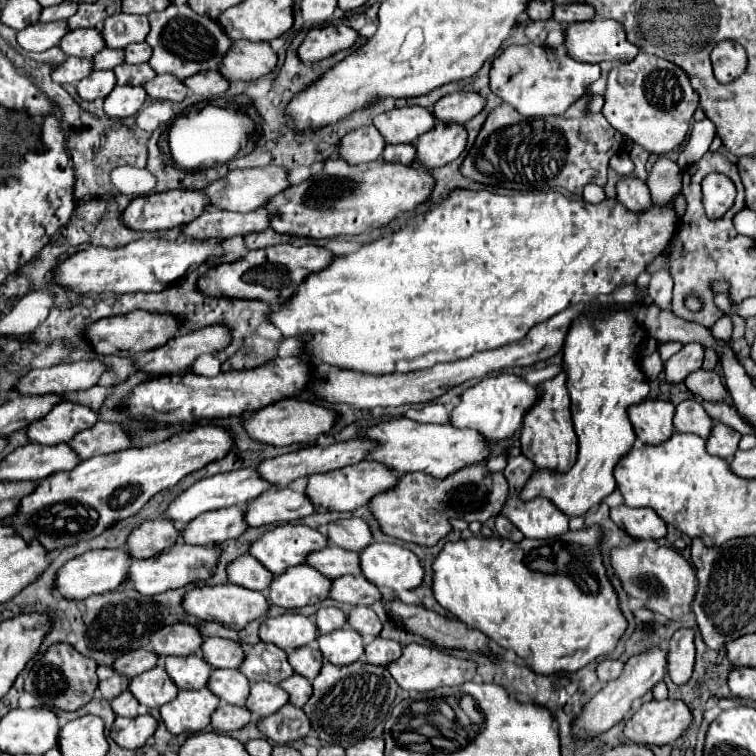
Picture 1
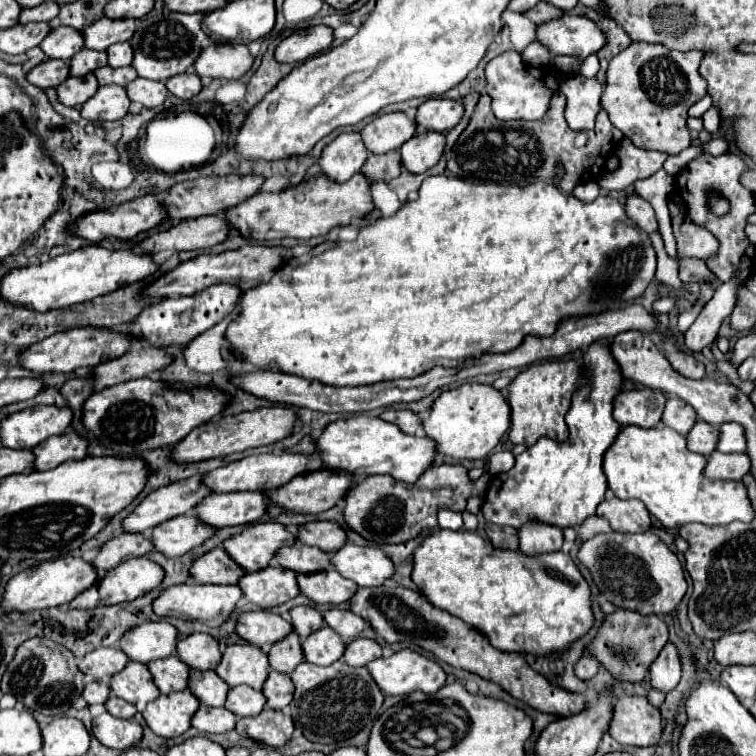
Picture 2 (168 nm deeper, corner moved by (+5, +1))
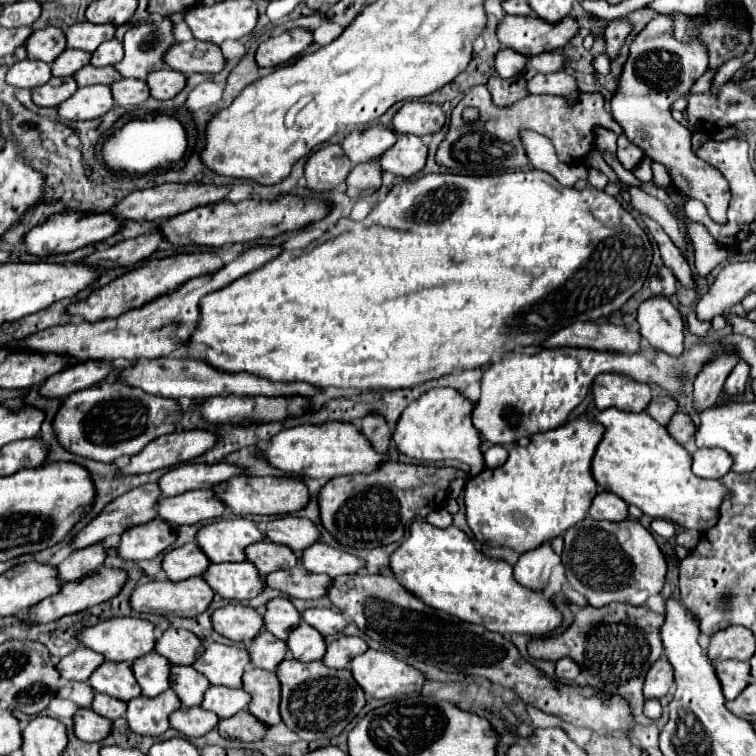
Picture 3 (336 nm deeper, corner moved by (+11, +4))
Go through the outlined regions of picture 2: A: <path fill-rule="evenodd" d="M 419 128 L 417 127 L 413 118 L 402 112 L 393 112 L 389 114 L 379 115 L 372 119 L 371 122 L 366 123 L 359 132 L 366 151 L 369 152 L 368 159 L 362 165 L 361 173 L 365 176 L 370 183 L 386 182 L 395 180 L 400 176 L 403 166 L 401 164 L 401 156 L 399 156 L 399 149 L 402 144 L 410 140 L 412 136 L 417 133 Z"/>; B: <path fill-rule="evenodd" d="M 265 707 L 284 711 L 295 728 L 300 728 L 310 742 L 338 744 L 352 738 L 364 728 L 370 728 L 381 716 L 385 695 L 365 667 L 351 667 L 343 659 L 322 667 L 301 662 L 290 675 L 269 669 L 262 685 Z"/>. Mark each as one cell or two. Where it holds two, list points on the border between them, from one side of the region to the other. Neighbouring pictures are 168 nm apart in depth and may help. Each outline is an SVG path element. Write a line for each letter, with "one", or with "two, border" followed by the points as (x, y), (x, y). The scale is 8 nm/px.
A: two, border (398, 150), (393, 149), (384, 154), (369, 153)
B: two, border (290, 675), (290, 681), (294, 689), (285, 710)

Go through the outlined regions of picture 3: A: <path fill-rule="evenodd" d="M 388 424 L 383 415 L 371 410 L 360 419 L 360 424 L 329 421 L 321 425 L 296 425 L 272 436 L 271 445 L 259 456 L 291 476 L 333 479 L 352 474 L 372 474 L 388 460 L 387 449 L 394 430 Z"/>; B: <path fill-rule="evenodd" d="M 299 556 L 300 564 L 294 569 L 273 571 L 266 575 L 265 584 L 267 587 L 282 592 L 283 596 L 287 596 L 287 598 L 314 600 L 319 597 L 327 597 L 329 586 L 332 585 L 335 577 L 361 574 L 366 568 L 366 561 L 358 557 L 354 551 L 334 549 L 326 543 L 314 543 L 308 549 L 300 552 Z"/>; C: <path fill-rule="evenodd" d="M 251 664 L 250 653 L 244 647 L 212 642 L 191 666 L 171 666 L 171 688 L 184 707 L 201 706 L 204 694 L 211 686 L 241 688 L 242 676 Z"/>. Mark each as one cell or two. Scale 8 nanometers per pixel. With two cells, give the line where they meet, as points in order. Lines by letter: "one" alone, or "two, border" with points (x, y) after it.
A: two, border (360, 424), (360, 431), (368, 442), (377, 451), (386, 452)
B: two, border (299, 566), (309, 572), (325, 573), (332, 579)
C: two, border (190, 666), (199, 672), (209, 682), (210, 686)

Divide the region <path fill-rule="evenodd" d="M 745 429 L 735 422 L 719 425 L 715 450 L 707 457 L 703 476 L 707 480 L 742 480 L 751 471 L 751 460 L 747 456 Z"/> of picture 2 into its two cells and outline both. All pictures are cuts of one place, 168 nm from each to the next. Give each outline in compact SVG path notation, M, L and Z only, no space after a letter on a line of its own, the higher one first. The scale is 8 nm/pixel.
M725 422L719 425L718 442L715 443L715 450L722 453L746 454L748 449L744 427L735 422Z
M713 450L707 457L703 476L707 480L742 480L751 471L751 460L743 453L722 453Z

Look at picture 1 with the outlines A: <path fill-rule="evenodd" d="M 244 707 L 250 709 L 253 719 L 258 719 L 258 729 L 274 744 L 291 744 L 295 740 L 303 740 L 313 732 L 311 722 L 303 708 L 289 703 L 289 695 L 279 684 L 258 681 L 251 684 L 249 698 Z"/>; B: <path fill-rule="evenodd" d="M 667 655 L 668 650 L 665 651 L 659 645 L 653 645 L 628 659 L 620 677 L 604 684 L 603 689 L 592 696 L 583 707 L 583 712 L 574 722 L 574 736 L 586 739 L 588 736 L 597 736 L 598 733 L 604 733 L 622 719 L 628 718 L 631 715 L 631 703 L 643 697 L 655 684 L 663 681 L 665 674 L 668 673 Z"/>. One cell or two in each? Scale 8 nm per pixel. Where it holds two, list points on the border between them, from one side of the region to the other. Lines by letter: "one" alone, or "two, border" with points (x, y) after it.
A: two, border (289, 703), (273, 712), (258, 719)
B: one

